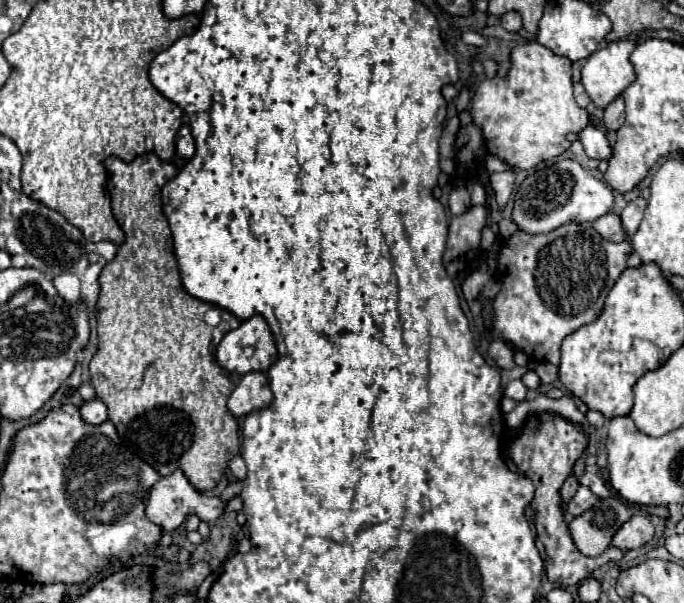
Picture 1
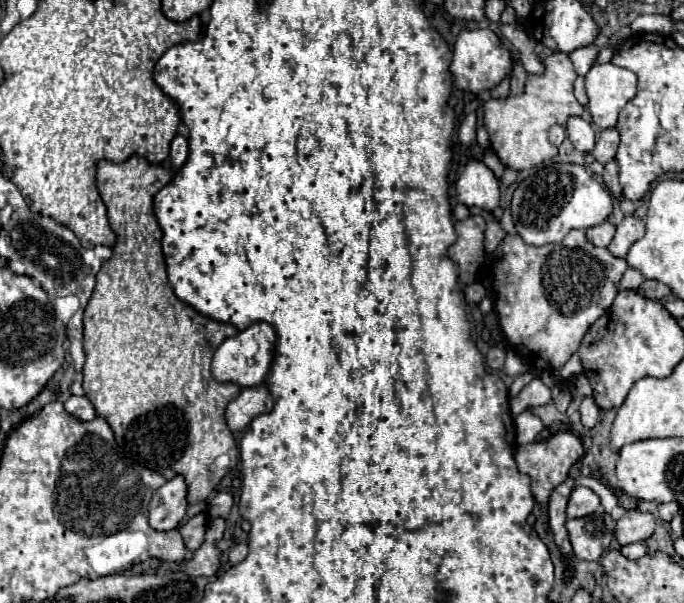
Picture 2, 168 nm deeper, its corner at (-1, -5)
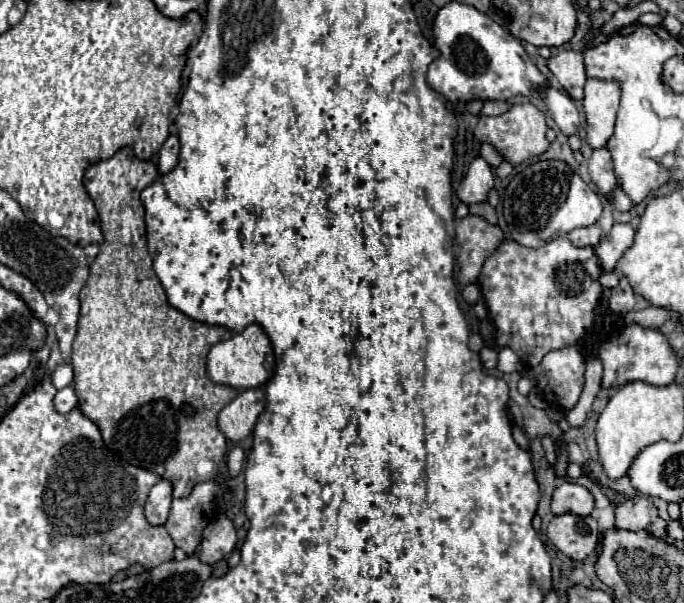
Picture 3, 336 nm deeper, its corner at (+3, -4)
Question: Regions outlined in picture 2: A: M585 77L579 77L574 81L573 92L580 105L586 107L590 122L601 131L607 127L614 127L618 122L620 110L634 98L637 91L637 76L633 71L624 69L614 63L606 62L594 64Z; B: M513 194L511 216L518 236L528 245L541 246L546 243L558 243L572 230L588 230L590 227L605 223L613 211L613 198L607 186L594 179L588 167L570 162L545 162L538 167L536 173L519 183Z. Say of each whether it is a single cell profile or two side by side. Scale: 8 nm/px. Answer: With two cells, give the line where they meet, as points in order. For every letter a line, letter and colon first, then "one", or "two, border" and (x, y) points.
A: two, border (585, 77), (584, 89), (588, 99), (586, 106)
B: one

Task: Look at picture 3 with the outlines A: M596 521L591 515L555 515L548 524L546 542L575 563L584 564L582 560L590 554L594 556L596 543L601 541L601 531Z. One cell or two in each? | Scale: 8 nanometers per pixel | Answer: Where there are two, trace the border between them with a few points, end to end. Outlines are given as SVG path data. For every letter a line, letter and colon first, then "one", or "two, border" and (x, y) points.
A: one

